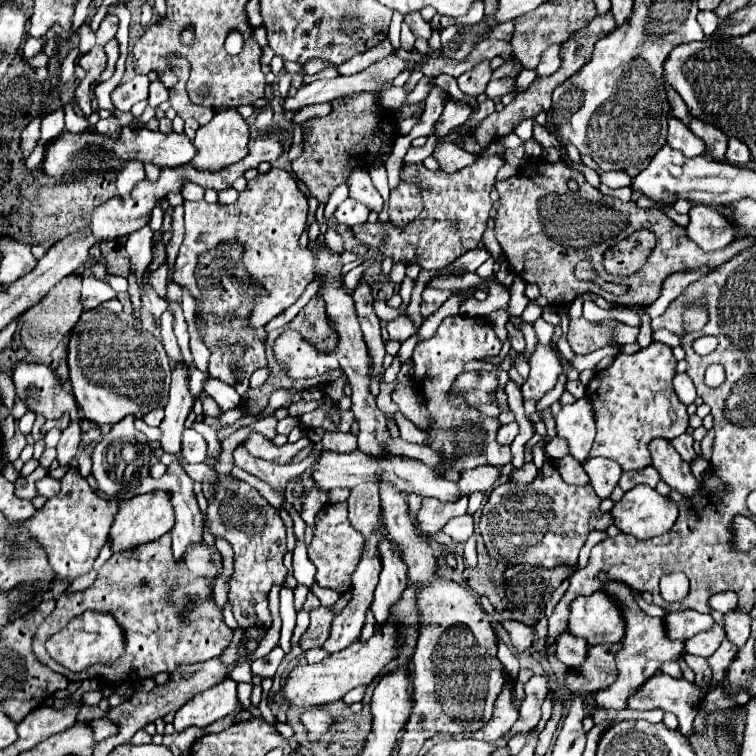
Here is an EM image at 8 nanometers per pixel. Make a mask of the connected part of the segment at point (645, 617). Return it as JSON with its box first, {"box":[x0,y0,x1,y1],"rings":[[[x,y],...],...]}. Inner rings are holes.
{"box":[595,574,685,708],"rings":[[[599,574],[599,582],[603,582],[603,592],[609,594],[615,604],[621,610],[621,616],[625,620],[625,636],[621,640],[621,650],[617,650],[617,678],[611,686],[599,690],[595,694],[595,700],[599,706],[603,708],[625,708],[627,696],[637,690],[637,686],[641,686],[647,678],[651,678],[653,674],[659,672],[661,664],[667,660],[677,660],[685,650],[683,650],[683,642],[671,642],[665,636],[665,628],[663,628],[663,620],[661,618],[653,618],[647,612],[643,612],[635,600],[635,590],[625,586],[625,582],[617,582],[617,580],[609,580],[605,578],[605,574]]]}

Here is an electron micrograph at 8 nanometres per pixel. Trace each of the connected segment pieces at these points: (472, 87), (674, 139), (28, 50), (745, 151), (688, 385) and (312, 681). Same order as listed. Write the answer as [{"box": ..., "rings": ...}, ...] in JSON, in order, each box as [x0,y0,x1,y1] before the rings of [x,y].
[{"box":[457,62,491,98],"rings":[[[481,62],[477,64],[471,72],[465,72],[457,78],[457,84],[461,88],[461,92],[469,98],[477,98],[479,94],[485,92],[487,82],[491,80],[491,68],[489,62]]]},{"box":[667,118,705,158],"rings":[[[669,118],[667,144],[669,144],[673,150],[683,152],[687,158],[699,156],[699,154],[703,154],[703,150],[705,150],[703,142],[701,142],[699,138],[695,138],[693,132],[691,132],[683,122],[679,122],[677,118]]]},{"box":[23,36,45,58],"rings":[[[27,36],[25,44],[23,44],[23,56],[25,58],[35,56],[35,54],[43,52],[43,46],[45,46],[45,38],[31,38],[31,36]]]},{"box":[727,138,751,166],"rings":[[[729,138],[729,148],[727,148],[727,160],[735,166],[747,166],[751,162],[751,152],[749,148],[737,140],[737,138]]]},{"box":[673,374,697,406],"rings":[[[677,374],[673,378],[673,386],[675,386],[675,392],[677,392],[677,396],[683,404],[689,406],[689,404],[695,402],[695,398],[697,398],[695,386],[693,386],[693,380],[687,374]]]},{"box":[273,622,395,708],"rings":[[[395,622],[383,624],[369,642],[353,642],[349,648],[331,654],[319,664],[301,664],[297,666],[285,680],[285,684],[279,688],[279,692],[273,696],[273,702],[281,706],[297,706],[297,708],[313,708],[323,706],[335,700],[343,700],[343,696],[357,688],[367,686],[375,676],[381,674],[383,666],[395,656]]]}]

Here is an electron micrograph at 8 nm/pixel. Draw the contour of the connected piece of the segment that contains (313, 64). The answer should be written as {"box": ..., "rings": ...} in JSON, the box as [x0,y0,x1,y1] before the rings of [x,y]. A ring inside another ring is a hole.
{"box":[301,58,333,74],"rings":[[[313,58],[307,64],[303,64],[303,72],[301,74],[317,74],[317,72],[329,68],[329,66],[333,66],[333,64],[327,62],[327,60],[321,60],[321,58]]]}

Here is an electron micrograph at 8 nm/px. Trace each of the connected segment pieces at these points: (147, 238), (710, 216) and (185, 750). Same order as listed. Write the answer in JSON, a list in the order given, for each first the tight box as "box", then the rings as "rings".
[{"box":[125,224,153,282],"rings":[[[145,224],[141,230],[135,230],[133,234],[129,234],[127,244],[125,244],[129,258],[131,258],[131,272],[135,272],[139,276],[139,282],[141,282],[141,276],[143,276],[147,264],[153,258],[151,238],[153,238],[153,230],[149,228],[149,224]]]},{"box":[685,204,735,252],"rings":[[[695,204],[689,210],[689,224],[685,226],[685,232],[705,252],[725,248],[735,240],[735,226],[713,206]]]},{"box":[175,726,205,754],"rings":[[[189,726],[189,728],[185,728],[183,732],[179,732],[177,736],[175,736],[175,746],[181,750],[181,754],[189,754],[189,748],[191,748],[191,744],[195,742],[195,740],[199,740],[201,736],[205,736],[205,728],[199,728],[199,726]]]}]

